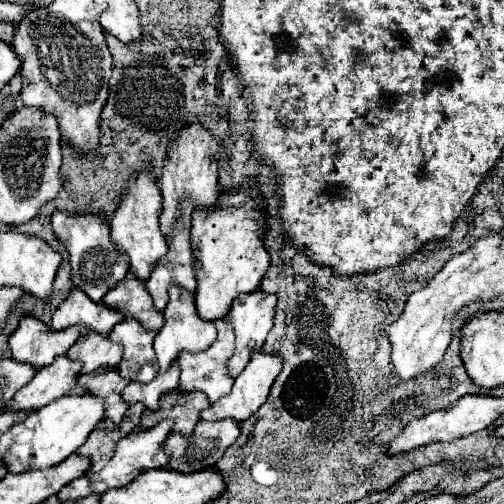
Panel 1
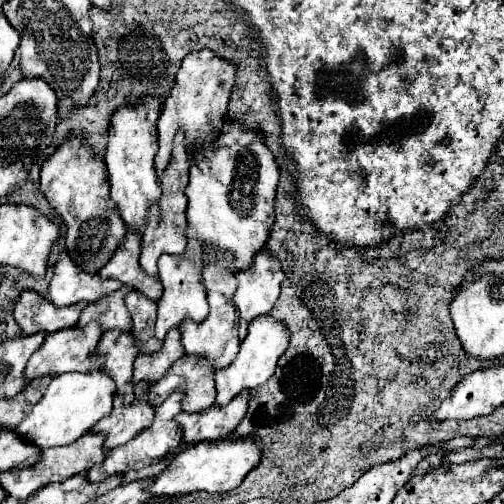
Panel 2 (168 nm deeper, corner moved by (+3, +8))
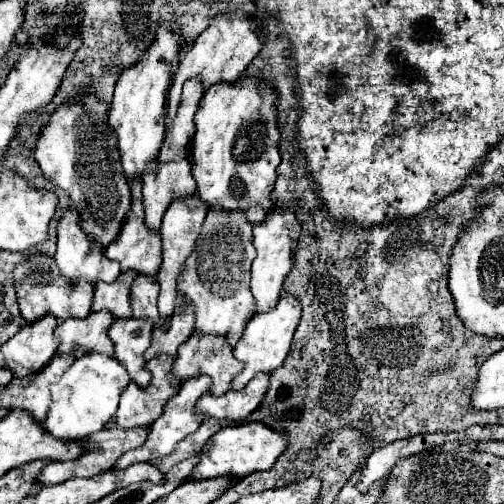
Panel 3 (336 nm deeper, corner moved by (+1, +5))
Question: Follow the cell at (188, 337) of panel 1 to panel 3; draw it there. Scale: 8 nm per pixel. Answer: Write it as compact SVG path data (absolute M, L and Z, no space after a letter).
M193 193L193 199L175 199L169 205L169 211L165 211L165 215L163 215L163 225L161 225L163 263L161 263L161 271L157 273L157 281L161 285L161 291L159 291L159 315L161 317L173 315L175 295L177 295L177 277L179 277L179 271L181 271L185 259L191 255L191 251L195 247L197 235L205 221L205 213L207 213L207 207L201 203L201 197L197 193Z

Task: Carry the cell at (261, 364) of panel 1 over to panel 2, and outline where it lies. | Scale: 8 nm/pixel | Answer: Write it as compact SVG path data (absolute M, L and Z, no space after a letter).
M259 316L259 318L255 318L249 324L247 338L241 344L241 350L239 350L237 358L231 362L229 368L219 370L215 374L215 388L217 388L215 404L217 406L225 406L237 394L241 394L243 390L255 390L255 388L263 386L273 376L279 356L287 350L287 342L289 342L289 332L283 328L281 322L275 322L271 316Z

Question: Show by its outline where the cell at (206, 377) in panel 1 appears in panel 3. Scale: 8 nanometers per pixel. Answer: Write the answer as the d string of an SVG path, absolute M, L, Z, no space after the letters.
M211 207L207 211L197 247L185 271L181 271L179 291L183 291L193 303L197 313L197 331L209 335L223 335L229 345L235 347L247 321L253 317L253 293L249 291L249 271L255 259L255 247L251 241L251 223L243 211L225 211L223 207Z

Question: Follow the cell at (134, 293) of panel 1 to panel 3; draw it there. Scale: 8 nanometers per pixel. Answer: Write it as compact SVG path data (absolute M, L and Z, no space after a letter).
M137 179L137 183L133 183L131 187L131 209L125 215L125 221L121 225L121 231L117 235L117 239L113 243L109 243L109 247L105 249L105 255L109 259L115 259L121 263L123 271L135 269L137 273L149 275L149 277L157 277L159 265L161 265L161 235L157 231L157 235L153 235L153 231L149 231L149 227L145 227L145 215L143 215L143 201L141 201L141 179Z

